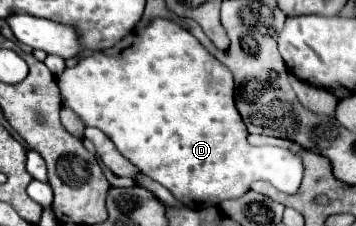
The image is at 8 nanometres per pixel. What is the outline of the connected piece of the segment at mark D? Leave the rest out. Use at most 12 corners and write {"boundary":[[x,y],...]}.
{"boundary":[[153,19],[65,69],[61,99],[187,207],[301,155],[253,147],[231,71]]}

